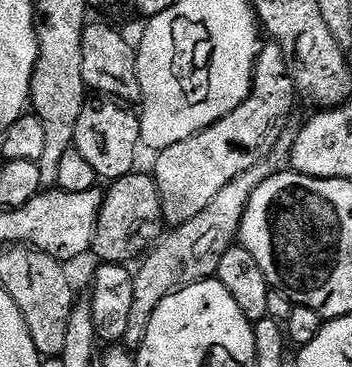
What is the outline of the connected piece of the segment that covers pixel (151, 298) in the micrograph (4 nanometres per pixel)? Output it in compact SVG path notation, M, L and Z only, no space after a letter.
M284 133L275 142L274 151L262 163L253 165L253 169L249 169L245 173L238 175L233 181L229 181L229 185L225 185L225 189L221 189L221 193L217 193L217 197L213 197L213 201L209 201L209 209L201 209L201 213L197 213L197 217L193 217L193 221L185 221L185 225L181 225L174 228L170 233L164 234L159 242L146 255L142 256L141 262L138 264L138 267L140 266L139 271L137 267L137 270L134 272L133 310L128 320L128 332L125 333L122 342L126 349L130 351L137 351L139 349L145 334L148 332L149 321L153 317L157 305L161 305L161 301L165 301L165 297L169 297L173 292L179 291L183 287L199 283L202 279L218 276L221 257L225 257L225 253L236 242L239 226L243 220L243 211L247 208L247 202L253 193L253 189L257 189L257 185L261 185L261 181L265 181L271 175L279 174L280 171L288 166L292 142L292 136Z

